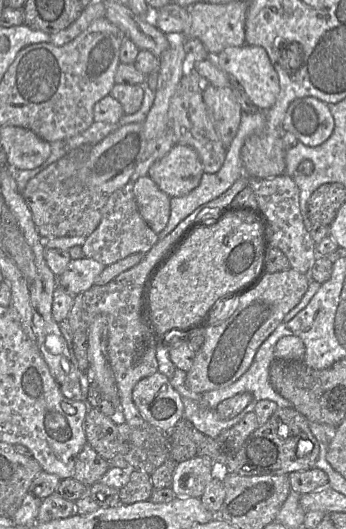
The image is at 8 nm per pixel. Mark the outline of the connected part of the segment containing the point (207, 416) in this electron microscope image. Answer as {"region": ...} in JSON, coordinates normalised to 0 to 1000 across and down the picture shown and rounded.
{"region":[[[526,747],[523,750],[532,764],[532,788],[569,813],[610,828],[624,828],[650,813],[688,802],[717,781],[734,779],[743,762],[743,758],[728,758],[697,781],[668,792],[639,792],[621,773],[584,769],[575,758],[561,752]]]}

